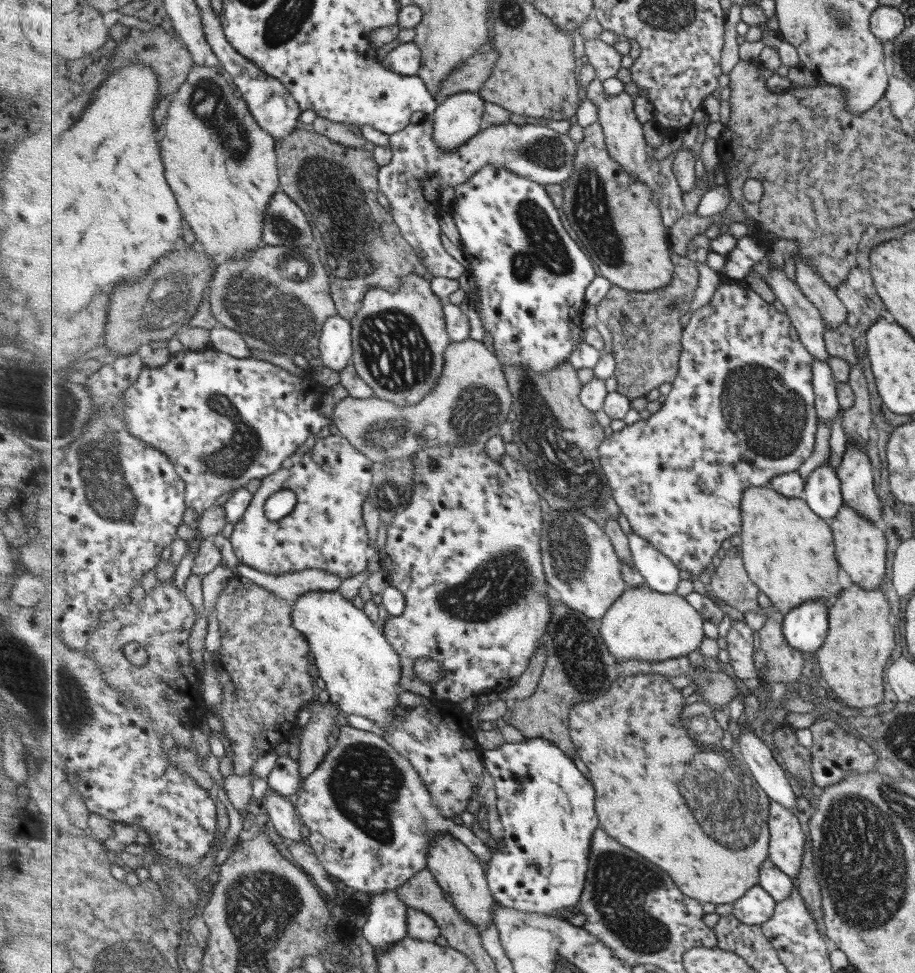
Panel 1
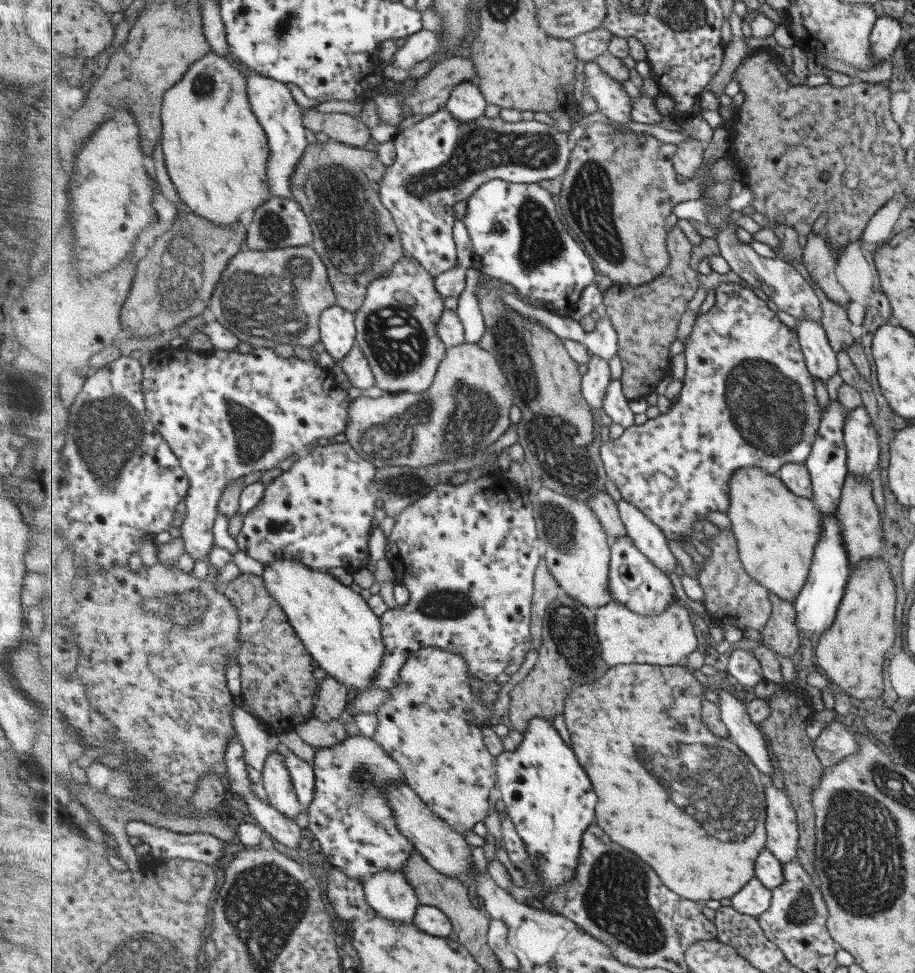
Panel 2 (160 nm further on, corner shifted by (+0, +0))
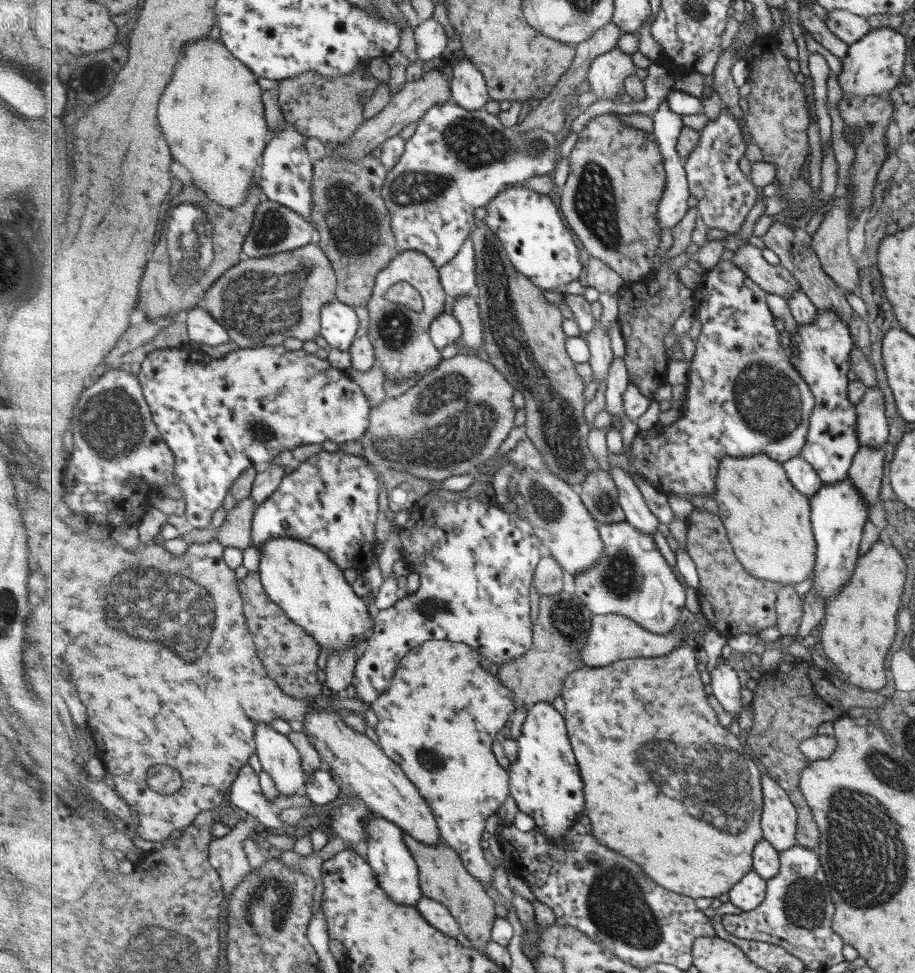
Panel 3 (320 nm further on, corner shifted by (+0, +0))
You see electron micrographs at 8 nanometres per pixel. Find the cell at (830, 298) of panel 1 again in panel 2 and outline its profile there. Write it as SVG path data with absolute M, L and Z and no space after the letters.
M811 231L803 247L803 262L809 269L810 279L824 292L824 295L838 305L849 302L847 291L835 276L836 256L825 235Z

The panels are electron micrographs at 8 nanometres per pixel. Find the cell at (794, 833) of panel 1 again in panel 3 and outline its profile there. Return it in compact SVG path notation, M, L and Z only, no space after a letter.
M769 773L762 778L765 791L765 812L762 814L764 838L781 854L798 842L798 812L788 791Z

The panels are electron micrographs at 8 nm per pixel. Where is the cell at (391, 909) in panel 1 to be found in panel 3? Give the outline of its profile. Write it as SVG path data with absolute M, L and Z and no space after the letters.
M379 814L370 818L366 830L368 830L366 832L367 858L381 890L385 890L389 894L389 898L396 903L416 906L424 894L420 886L420 872L417 862L409 852L409 847L404 839L405 832L397 826L397 823L391 822Z

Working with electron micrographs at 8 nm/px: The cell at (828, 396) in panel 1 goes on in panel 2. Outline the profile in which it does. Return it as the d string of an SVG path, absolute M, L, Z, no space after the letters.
M804 318L797 323L797 331L806 356L809 375L825 384L837 372L836 352L829 346L820 321Z

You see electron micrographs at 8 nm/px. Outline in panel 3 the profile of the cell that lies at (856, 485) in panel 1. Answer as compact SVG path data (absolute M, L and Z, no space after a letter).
M867 387L864 396L861 398L856 407L856 422L858 442L861 447L884 446L887 438L887 418L883 412L884 402L881 400L880 388Z

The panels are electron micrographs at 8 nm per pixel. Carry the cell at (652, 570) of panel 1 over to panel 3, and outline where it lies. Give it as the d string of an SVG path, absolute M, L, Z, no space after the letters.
M617 465L611 466L610 472L620 492L620 503L625 512L626 522L635 525L640 531L647 534L655 534L655 530L659 526L659 520L649 510L641 490L633 482L631 475L628 475L627 471Z

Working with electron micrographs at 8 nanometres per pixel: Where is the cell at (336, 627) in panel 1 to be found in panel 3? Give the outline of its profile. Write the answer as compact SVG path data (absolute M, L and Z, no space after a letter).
M279 537L269 539L261 553L258 574L266 593L289 618L318 640L328 656L351 650L351 647L364 649L375 624L375 614L371 614L365 597L353 592L343 569L324 550L298 538Z

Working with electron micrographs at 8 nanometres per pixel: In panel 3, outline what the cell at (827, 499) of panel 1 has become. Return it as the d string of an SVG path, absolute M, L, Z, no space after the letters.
M829 309L816 311L816 319L808 325L797 326L796 333L792 336L792 342L796 342L796 353L790 355L792 363L797 371L803 376L809 385L809 390L813 394L813 408L809 417L808 441L802 450L801 456L813 467L823 485L830 485L842 480L847 476L848 469L851 467L852 458L859 452L860 443L856 433L856 407L847 400L847 370L849 370L851 350L851 335L849 326L846 325L836 314Z

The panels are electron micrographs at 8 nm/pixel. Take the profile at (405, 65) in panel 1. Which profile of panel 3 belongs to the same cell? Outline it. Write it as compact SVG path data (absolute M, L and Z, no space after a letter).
M430 18L415 30L415 44L421 60L429 60L433 64L447 48L447 30L445 26Z

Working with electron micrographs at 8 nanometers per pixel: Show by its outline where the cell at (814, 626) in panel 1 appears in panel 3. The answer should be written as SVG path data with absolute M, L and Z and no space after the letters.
M846 476L841 481L821 485L812 498L812 533L816 541L816 565L812 593L825 604L846 582L856 564L857 548L861 540L861 530L867 520L868 506L858 493L856 486Z

